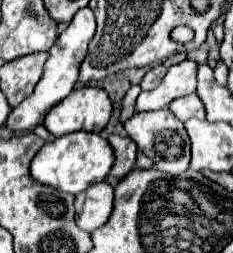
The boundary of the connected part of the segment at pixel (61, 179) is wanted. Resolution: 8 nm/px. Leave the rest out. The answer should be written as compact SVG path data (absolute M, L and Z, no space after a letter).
M71 132L43 144L31 162L31 176L39 184L57 188L67 194L79 194L91 184L103 182L113 166L113 148L105 138L91 132Z

